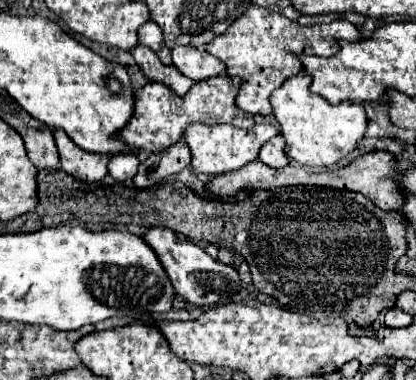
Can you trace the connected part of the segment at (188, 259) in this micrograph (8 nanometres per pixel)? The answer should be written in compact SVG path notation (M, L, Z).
M149 228L143 234L143 240L151 246L151 250L157 254L163 270L167 272L167 276L171 278L171 284L175 288L175 294L183 296L187 302L191 304L205 304L205 306L213 306L223 298L235 294L241 288L241 280L239 274L233 266L225 266L219 260L213 260L205 250L201 250L197 244L187 242L185 238L177 236L173 230L169 228Z

